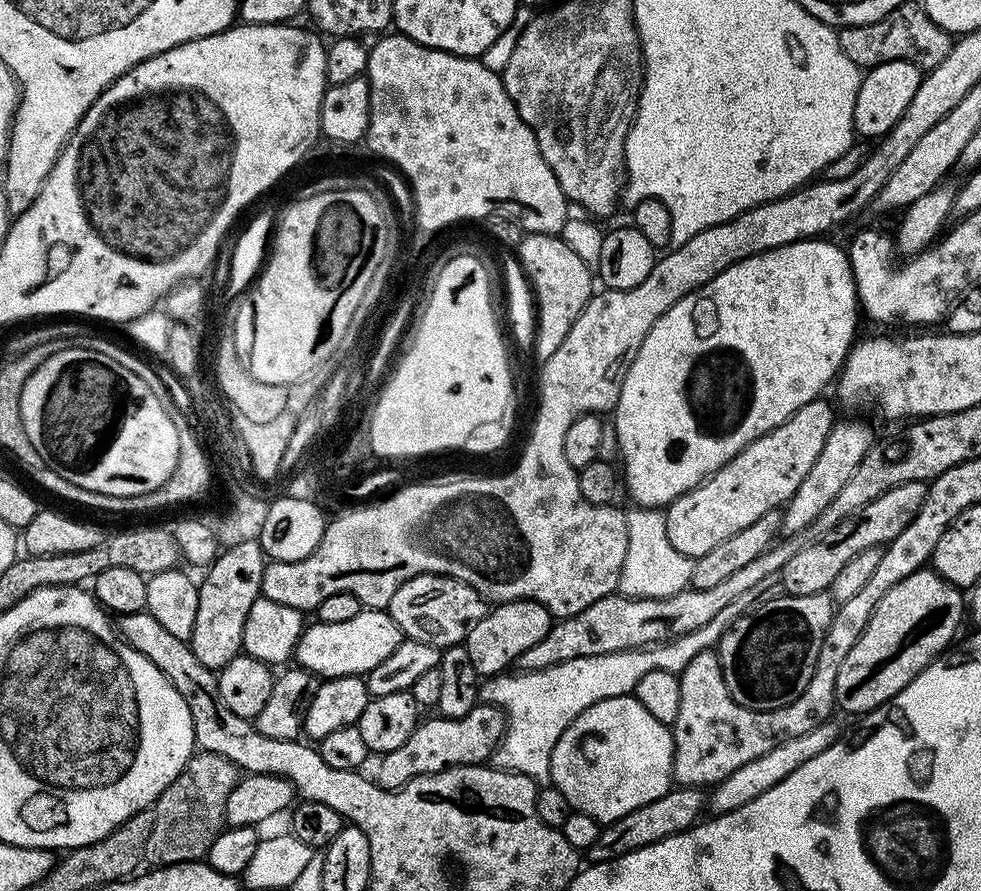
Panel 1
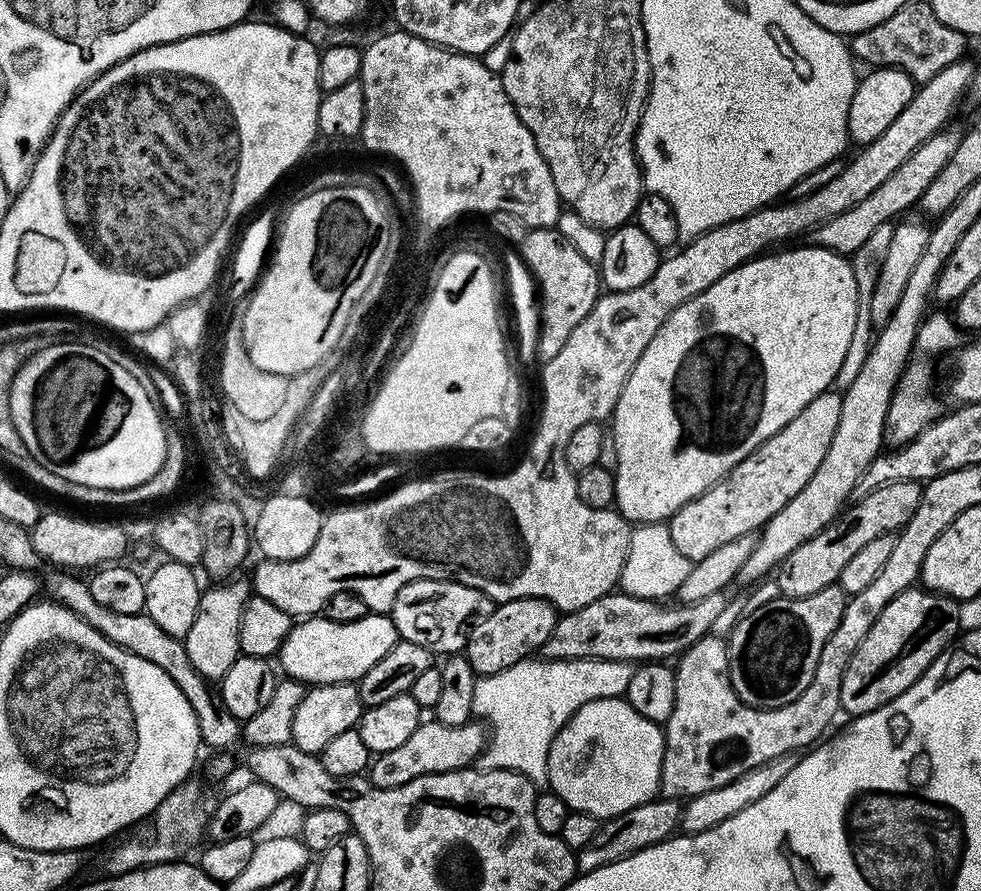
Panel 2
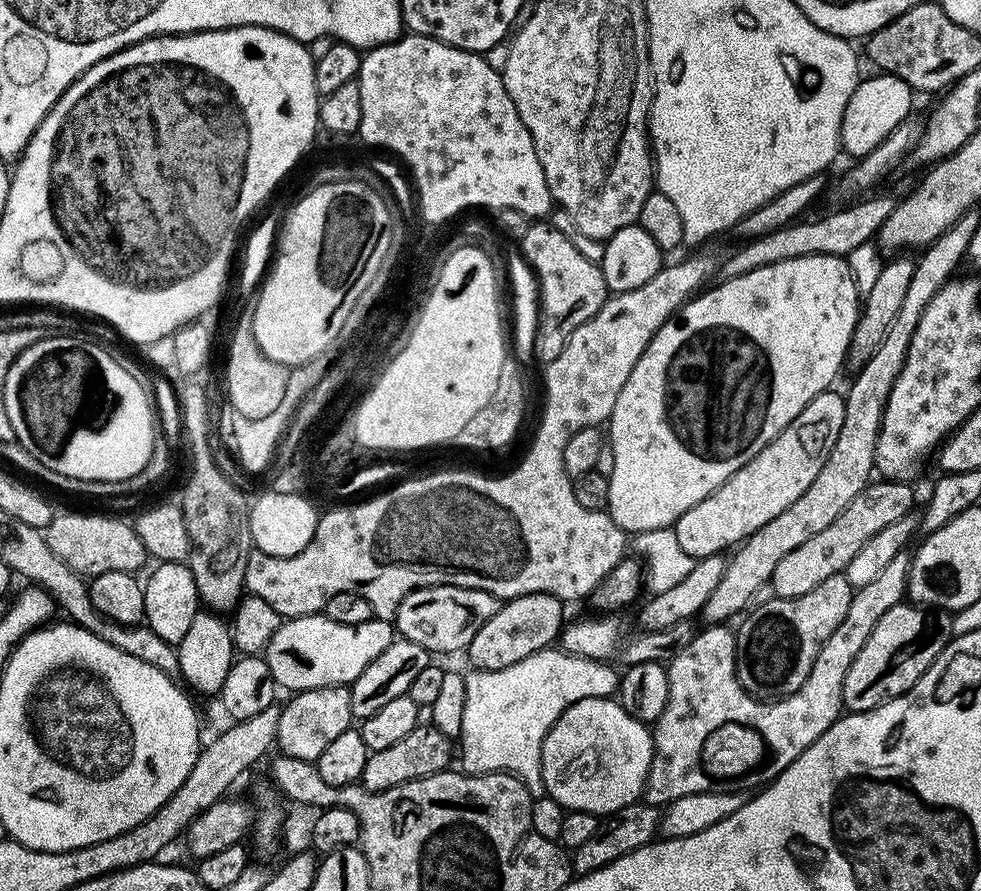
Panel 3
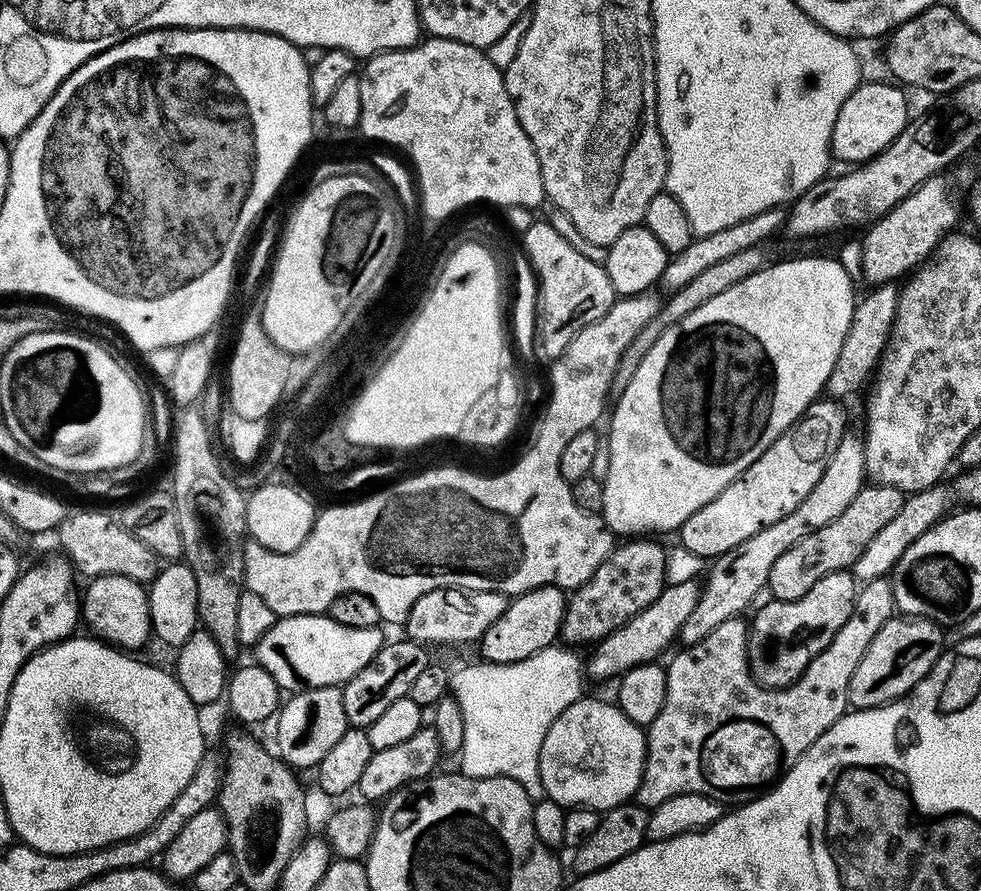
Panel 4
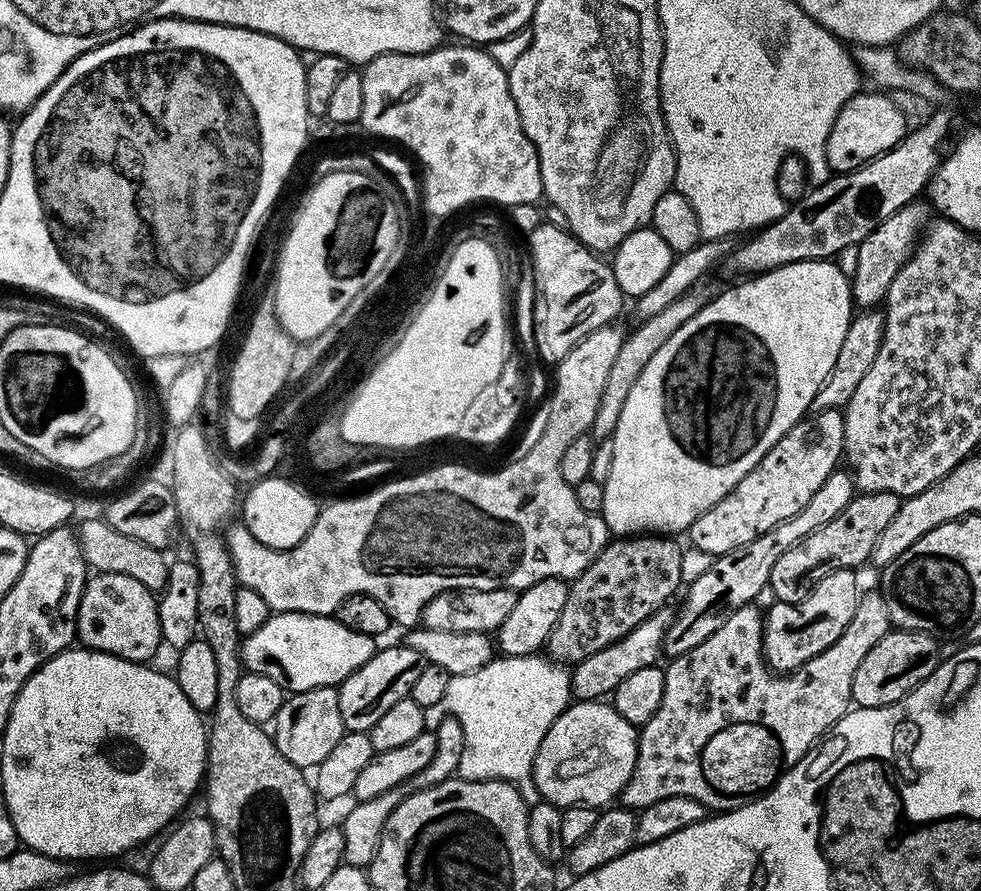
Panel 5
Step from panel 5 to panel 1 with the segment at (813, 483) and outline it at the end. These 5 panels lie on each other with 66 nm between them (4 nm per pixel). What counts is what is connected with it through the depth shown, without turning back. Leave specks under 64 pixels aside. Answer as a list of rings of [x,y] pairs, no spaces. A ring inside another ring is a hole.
[[[817,398],[806,402],[806,406],[786,418],[786,422],[734,454],[713,476],[667,505],[664,517],[670,546],[683,556],[705,556],[726,538],[734,538],[738,530],[746,530],[746,526],[758,522],[762,514],[787,504],[818,459],[833,423],[831,406],[824,398]]]

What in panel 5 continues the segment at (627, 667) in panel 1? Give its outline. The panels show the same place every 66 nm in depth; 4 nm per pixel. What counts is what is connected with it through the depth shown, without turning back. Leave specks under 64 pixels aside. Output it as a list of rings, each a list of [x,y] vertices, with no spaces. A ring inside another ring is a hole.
[[[544,654],[501,655],[474,674],[452,677],[442,708],[462,724],[462,734],[466,734],[459,775],[465,780],[507,780],[519,787],[525,804],[541,803],[540,791],[532,781],[534,758],[546,730],[572,699],[569,669]]]

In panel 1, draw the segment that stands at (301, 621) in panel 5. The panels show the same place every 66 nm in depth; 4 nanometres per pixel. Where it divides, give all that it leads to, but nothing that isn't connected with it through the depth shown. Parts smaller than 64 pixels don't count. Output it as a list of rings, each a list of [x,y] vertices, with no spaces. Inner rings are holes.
[[[361,610],[357,616],[350,618],[350,622],[330,622],[321,624],[312,622],[305,627],[303,634],[294,653],[294,660],[299,667],[307,672],[316,673],[320,678],[331,678],[333,676],[364,676],[378,662],[385,660],[399,646],[402,639],[400,627],[394,622],[394,618],[389,616],[384,610]]]

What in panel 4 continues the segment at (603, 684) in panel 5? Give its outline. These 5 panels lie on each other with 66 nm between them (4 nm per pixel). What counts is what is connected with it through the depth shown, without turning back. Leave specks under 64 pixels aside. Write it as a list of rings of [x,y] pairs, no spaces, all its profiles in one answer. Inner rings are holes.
[[[699,579],[682,582],[681,584],[668,584],[650,602],[642,614],[634,614],[630,622],[626,622],[618,630],[614,630],[606,638],[597,640],[591,649],[592,657],[586,660],[586,676],[592,680],[612,680],[629,672],[634,666],[639,664],[651,664],[668,648],[671,640],[675,641],[679,637],[682,626],[690,619],[690,614],[694,606],[698,606],[698,598],[702,584]]]

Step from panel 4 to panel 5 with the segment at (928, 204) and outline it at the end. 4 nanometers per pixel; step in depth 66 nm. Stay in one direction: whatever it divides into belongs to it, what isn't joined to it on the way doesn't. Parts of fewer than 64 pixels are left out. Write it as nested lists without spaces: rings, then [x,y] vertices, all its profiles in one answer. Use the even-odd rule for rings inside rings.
[[[913,202],[902,206],[886,222],[882,222],[861,244],[856,245],[856,265],[850,268],[850,283],[852,286],[852,303],[860,310],[876,310],[883,305],[884,299],[888,297],[890,282],[894,282],[894,274],[902,270],[902,266],[911,258],[912,251],[924,231],[928,227],[930,219],[930,208],[927,203]]]

